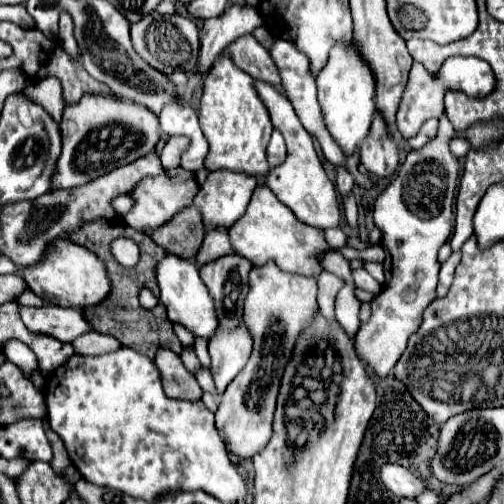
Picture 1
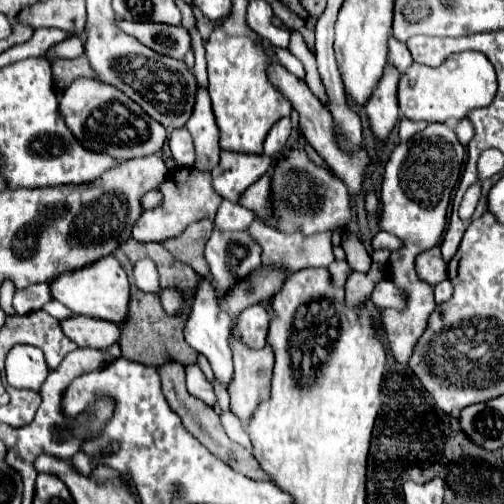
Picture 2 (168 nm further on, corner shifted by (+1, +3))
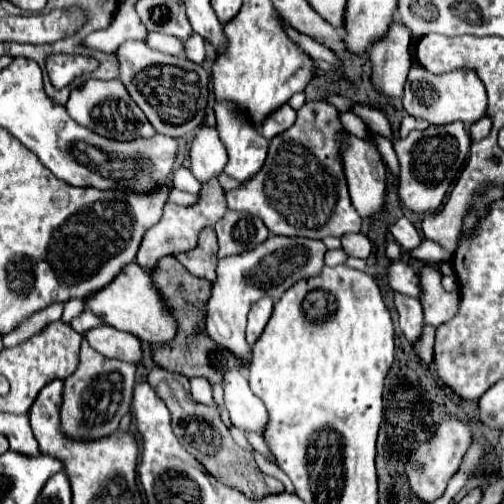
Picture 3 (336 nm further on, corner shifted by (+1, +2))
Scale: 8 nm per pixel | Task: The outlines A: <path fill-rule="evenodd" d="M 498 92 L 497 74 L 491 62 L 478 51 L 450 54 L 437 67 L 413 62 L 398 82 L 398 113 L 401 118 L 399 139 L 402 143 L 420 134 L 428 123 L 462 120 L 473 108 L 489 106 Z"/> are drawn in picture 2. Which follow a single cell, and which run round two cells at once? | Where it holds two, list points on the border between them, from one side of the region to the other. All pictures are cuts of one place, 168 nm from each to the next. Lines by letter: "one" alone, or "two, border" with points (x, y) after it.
A: two, border (401, 117), (424, 120), (427, 123)

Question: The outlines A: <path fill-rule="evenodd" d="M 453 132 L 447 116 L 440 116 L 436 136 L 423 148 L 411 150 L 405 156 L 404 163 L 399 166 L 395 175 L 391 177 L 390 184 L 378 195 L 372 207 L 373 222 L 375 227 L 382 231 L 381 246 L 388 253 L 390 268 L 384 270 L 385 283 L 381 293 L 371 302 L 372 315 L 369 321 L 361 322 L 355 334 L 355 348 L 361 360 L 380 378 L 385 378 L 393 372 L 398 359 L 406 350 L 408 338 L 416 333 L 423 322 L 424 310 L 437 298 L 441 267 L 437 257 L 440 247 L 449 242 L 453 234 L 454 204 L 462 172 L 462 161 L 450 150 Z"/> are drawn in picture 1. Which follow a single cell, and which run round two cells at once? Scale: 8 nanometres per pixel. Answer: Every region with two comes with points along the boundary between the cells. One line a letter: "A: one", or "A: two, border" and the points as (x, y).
A: one

